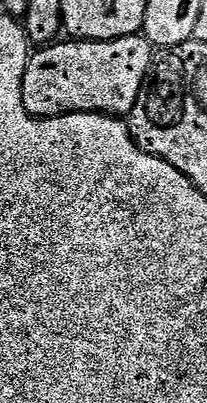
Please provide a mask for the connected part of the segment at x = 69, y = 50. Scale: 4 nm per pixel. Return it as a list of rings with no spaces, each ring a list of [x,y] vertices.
[[[130,34],[124,38],[114,38],[108,42],[89,42],[86,40],[63,40],[56,41],[54,44],[48,45],[46,48],[40,49],[40,54],[32,53],[29,61],[22,71],[23,78],[23,106],[28,110],[32,119],[40,118],[59,118],[62,114],[109,114],[112,116],[128,116],[135,110],[135,105],[140,105],[141,95],[144,93],[145,87],[149,82],[149,75],[153,70],[153,61],[151,62],[151,50],[153,51],[153,42],[150,37],[140,36],[139,34]]]

